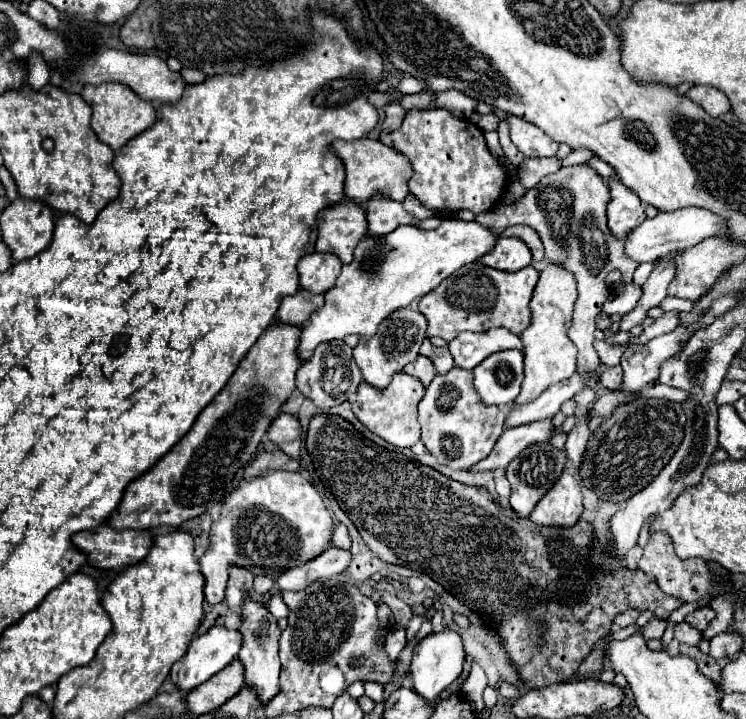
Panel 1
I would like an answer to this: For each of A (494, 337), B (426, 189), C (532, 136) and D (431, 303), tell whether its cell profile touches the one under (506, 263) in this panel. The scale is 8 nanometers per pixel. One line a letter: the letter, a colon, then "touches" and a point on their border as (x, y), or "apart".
A: apart
B: apart
C: apart
D: touches (501, 269)

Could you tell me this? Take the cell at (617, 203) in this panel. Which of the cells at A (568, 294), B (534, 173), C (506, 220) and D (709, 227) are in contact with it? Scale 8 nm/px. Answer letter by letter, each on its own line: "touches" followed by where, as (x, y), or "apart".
A: apart
B: apart
C: touches (606, 214)
D: touches (634, 227)

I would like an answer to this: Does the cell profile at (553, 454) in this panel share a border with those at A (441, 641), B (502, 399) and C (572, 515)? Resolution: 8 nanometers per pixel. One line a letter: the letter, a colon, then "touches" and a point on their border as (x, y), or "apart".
A: apart
B: apart
C: touches (548, 490)

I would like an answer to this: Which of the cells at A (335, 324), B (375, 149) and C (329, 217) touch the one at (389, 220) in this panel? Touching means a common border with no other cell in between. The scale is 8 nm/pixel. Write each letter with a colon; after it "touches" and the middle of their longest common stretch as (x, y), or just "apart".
A: touches (390, 231)
B: touches (383, 194)
C: touches (366, 218)

